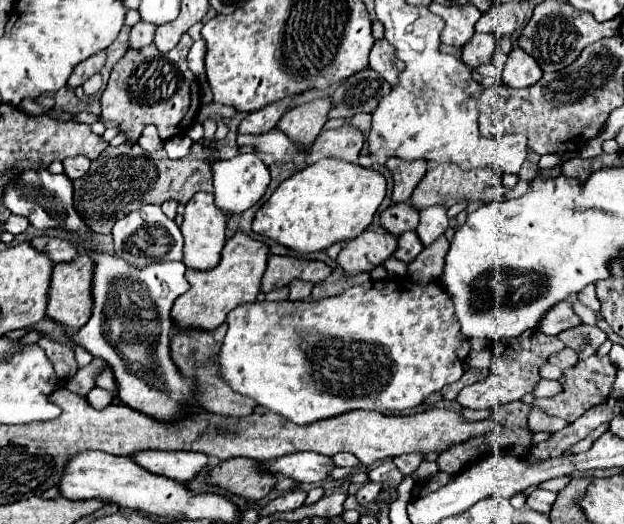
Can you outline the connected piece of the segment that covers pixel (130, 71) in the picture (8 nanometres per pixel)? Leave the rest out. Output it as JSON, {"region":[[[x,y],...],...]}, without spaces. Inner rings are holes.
{"region":[[[186,35],[186,45],[176,45],[168,53],[156,51],[152,45],[142,47],[140,51],[126,51],[126,55],[112,69],[108,85],[100,97],[102,117],[106,121],[118,121],[128,143],[136,143],[146,125],[154,125],[160,139],[166,141],[176,135],[184,135],[196,121],[200,99],[196,77],[186,63],[190,47],[192,39]]]}

